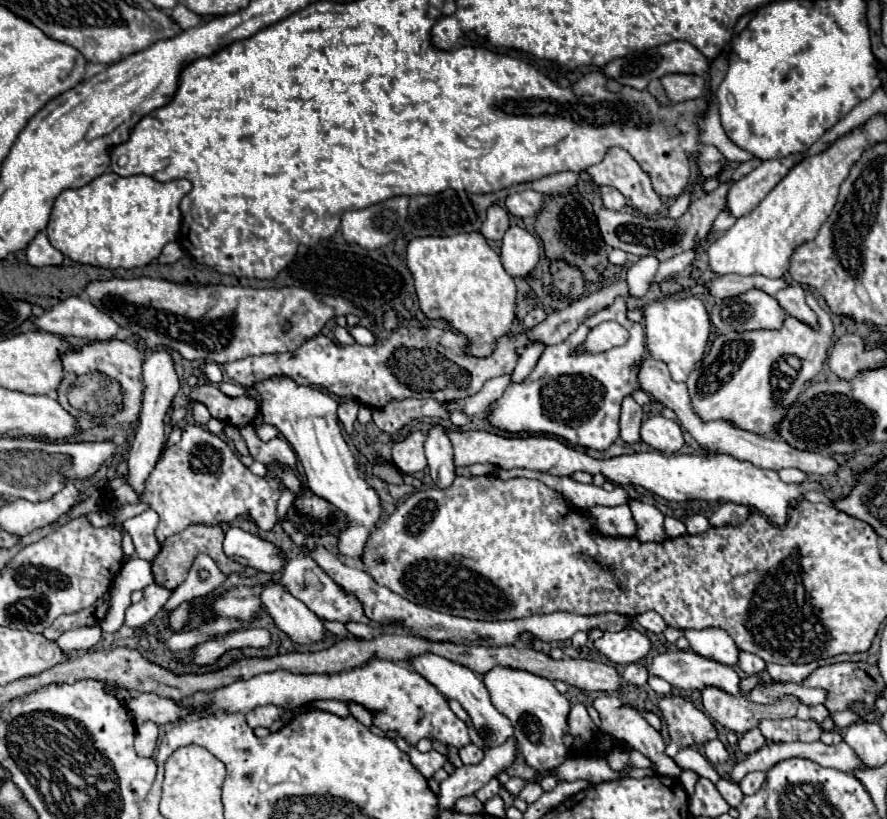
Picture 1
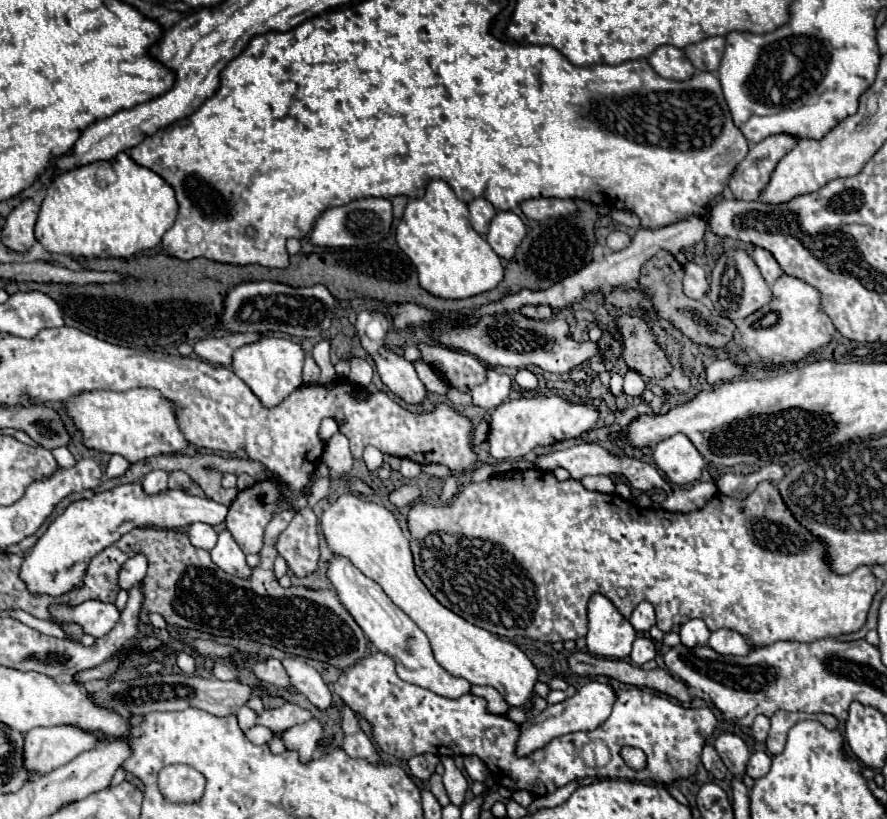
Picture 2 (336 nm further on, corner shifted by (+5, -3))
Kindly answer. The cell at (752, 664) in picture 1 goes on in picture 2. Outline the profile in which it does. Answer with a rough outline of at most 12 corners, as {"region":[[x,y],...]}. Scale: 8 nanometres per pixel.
{"region":[[714,630],[708,646],[718,654],[746,656],[748,644],[734,630]]}

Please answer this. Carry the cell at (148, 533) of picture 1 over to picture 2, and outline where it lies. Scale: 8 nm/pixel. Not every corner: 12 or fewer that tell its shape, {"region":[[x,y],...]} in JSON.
{"region":[[152,470],[142,478],[146,494],[164,492],[168,472]]}

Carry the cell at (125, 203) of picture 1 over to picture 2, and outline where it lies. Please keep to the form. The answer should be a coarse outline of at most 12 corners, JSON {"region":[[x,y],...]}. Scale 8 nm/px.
{"region":[[120,152],[58,174],[34,236],[128,258],[174,224],[174,190]]}

